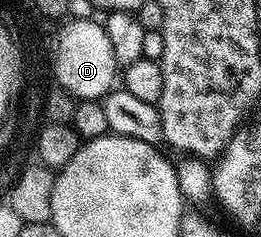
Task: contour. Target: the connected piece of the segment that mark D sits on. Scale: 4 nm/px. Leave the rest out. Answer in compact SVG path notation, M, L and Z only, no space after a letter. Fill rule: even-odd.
M69 19L60 26L60 29L61 34L57 37L57 45L55 44L59 82L65 82L66 91L74 99L96 101L104 98L105 94L114 88L119 77L115 51L111 51L111 43L107 39L104 24L97 19L88 21Z

